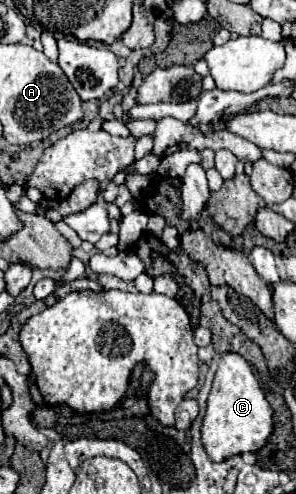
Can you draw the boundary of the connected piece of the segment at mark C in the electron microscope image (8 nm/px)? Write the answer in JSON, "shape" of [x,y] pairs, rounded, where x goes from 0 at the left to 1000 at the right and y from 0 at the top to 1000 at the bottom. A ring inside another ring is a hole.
{"shape":[[[764,713],[743,725],[736,753],[703,798],[696,842],[682,854],[682,899],[723,935],[750,935],[791,919],[865,915],[919,874],[919,826],[892,806],[885,781],[865,769],[851,741],[797,713]]]}

